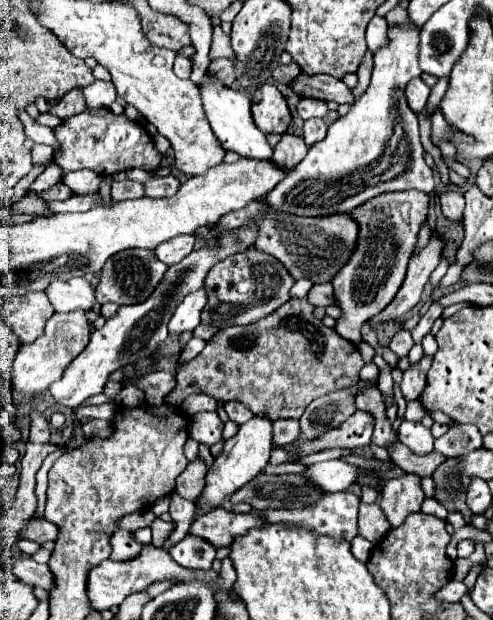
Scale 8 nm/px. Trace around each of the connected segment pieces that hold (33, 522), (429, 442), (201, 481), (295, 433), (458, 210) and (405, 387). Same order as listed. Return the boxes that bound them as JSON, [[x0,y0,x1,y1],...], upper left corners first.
[[17,513,57,543],[399,421,433,455],[175,459,207,501],[273,419,299,447],[439,191,463,221],[401,357,431,401]]

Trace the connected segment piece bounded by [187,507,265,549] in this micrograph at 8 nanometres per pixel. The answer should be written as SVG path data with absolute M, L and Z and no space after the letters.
M221 507L211 513L205 513L203 517L197 517L187 533L195 537L199 535L201 539L219 549L219 547L229 547L233 537L243 535L251 527L259 525L265 525L265 521L253 513L233 513Z

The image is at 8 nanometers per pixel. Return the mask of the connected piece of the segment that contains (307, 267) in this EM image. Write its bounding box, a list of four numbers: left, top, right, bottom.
[221,197,359,283]

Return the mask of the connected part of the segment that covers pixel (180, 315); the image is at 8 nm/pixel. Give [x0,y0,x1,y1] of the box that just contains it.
[169,289,207,333]

